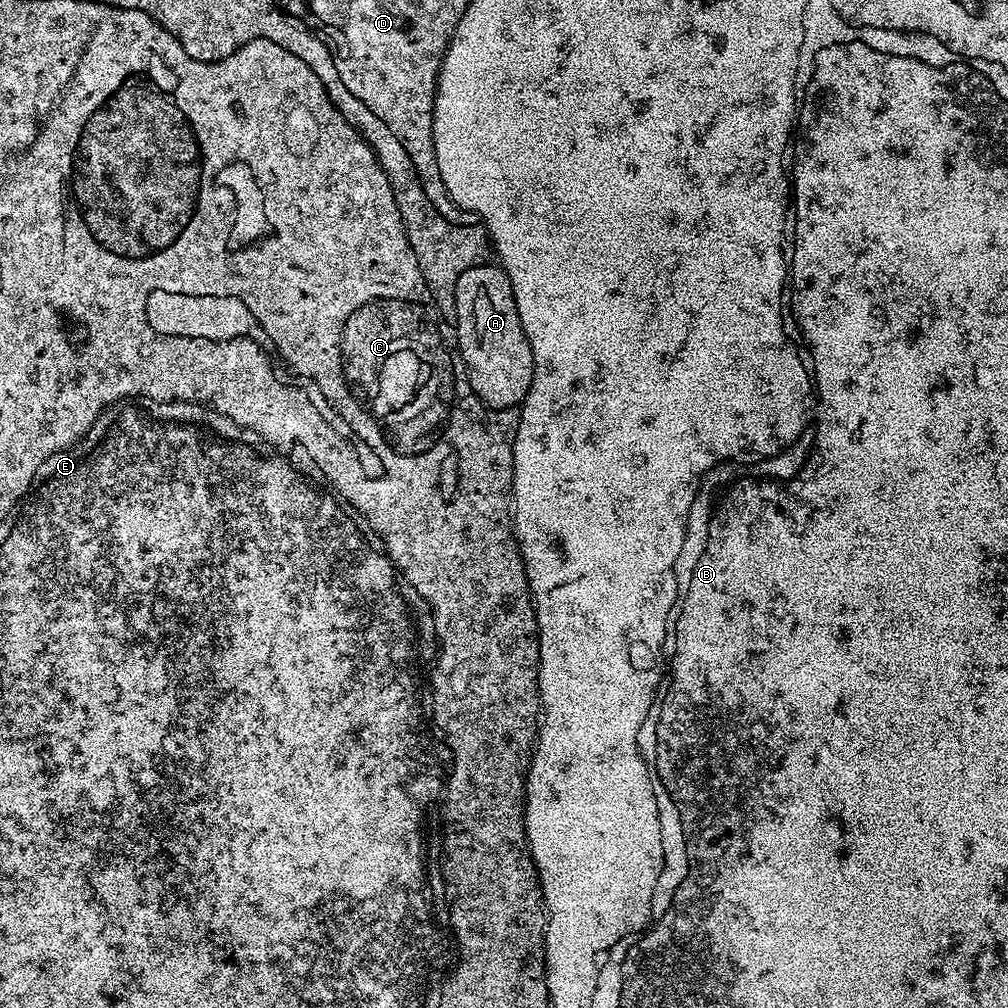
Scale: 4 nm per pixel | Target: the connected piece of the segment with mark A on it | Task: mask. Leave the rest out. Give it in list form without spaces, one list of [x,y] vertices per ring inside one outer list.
[[[495,263],[479,264],[462,278],[458,278],[456,287],[456,345],[464,359],[464,366],[468,370],[470,386],[480,397],[480,400],[489,410],[502,408],[516,408],[523,401],[525,394],[532,385],[534,374],[534,358],[530,350],[530,342],[522,330],[522,322],[518,318],[518,306],[514,302],[514,290],[510,286],[510,278],[503,268]]]

